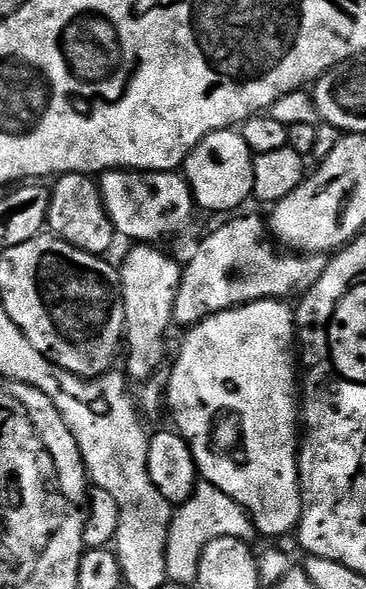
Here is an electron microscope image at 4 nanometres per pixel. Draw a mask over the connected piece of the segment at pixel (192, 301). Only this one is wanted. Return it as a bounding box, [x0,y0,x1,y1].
[174,216,329,325]

